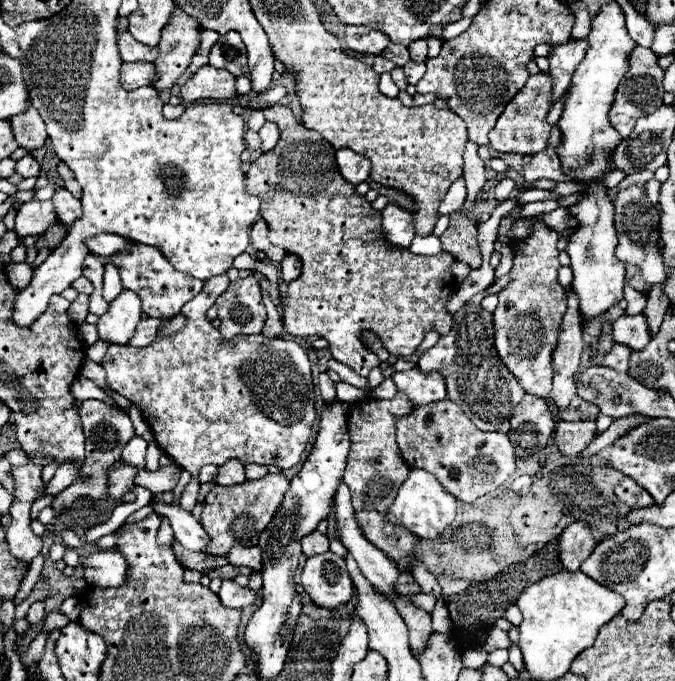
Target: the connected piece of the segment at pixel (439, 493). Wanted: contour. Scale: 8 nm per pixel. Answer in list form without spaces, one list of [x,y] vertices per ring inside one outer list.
[[[414,468],[410,470],[410,476],[406,478],[406,482],[400,486],[398,496],[390,506],[386,518],[390,522],[406,526],[418,538],[438,538],[452,524],[456,516],[456,508],[458,508],[458,500],[444,490],[444,486],[436,480],[436,476],[432,476],[426,470]]]

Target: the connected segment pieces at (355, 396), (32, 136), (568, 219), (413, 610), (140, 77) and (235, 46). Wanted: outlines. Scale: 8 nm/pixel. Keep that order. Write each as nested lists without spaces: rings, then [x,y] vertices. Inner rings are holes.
[[[341,381],[336,384],[336,396],[342,402],[354,403],[358,402],[358,400],[364,400],[366,392]]]
[[[28,106],[26,112],[8,118],[8,122],[12,124],[14,138],[16,138],[20,148],[24,148],[28,152],[34,152],[34,150],[46,146],[46,140],[48,140],[46,124],[42,122],[36,108]]]
[[[558,208],[558,210],[552,210],[552,212],[544,214],[544,224],[564,232],[564,228],[576,228],[578,220],[568,214],[568,208]]]
[[[398,598],[394,600],[398,614],[404,618],[408,630],[410,630],[410,650],[414,656],[420,656],[420,652],[426,650],[430,634],[432,634],[432,624],[430,624],[430,614],[416,608],[414,604],[408,602],[408,598]]]
[[[152,62],[122,64],[120,80],[122,80],[122,86],[126,90],[136,90],[136,88],[154,84],[158,80],[158,72],[156,72],[156,66]]]
[[[230,30],[226,36],[222,36],[218,44],[210,50],[210,66],[226,68],[234,76],[248,72],[244,42],[236,30]]]

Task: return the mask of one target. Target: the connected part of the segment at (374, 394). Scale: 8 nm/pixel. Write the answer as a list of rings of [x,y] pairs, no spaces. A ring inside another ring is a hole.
[[[386,378],[378,388],[374,388],[370,392],[370,398],[376,398],[376,400],[380,400],[380,398],[394,398],[394,396],[396,396],[396,386],[394,386],[392,378]]]

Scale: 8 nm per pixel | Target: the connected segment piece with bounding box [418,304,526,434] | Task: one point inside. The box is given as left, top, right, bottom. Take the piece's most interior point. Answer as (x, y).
(476, 378)

